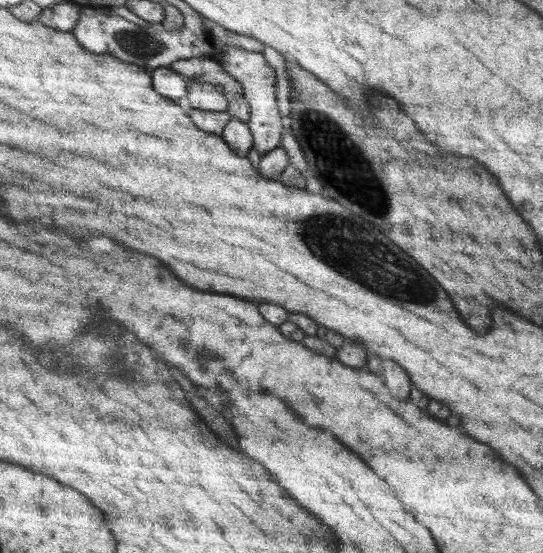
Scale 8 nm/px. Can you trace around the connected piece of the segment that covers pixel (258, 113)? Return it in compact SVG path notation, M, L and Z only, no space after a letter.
M236 46L226 48L221 66L227 74L233 76L242 85L244 98L250 104L248 127L253 137L253 149L259 153L259 156L263 156L279 147L285 120L279 114L275 99L276 74L273 68L266 63L265 57L261 53L243 50Z

